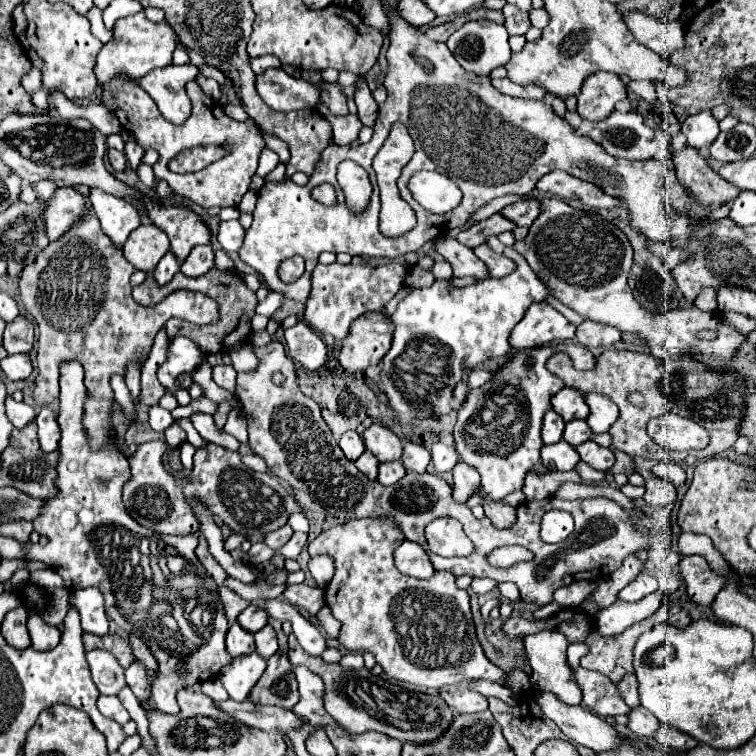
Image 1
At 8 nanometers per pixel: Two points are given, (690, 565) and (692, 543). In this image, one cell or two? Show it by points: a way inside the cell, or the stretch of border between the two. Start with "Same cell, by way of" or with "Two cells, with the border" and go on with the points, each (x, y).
Two cells, with the border (682, 557), (691, 555), (703, 556), (708, 561), (708, 564), (710, 564), (712, 570), (716, 574), (732, 574)

